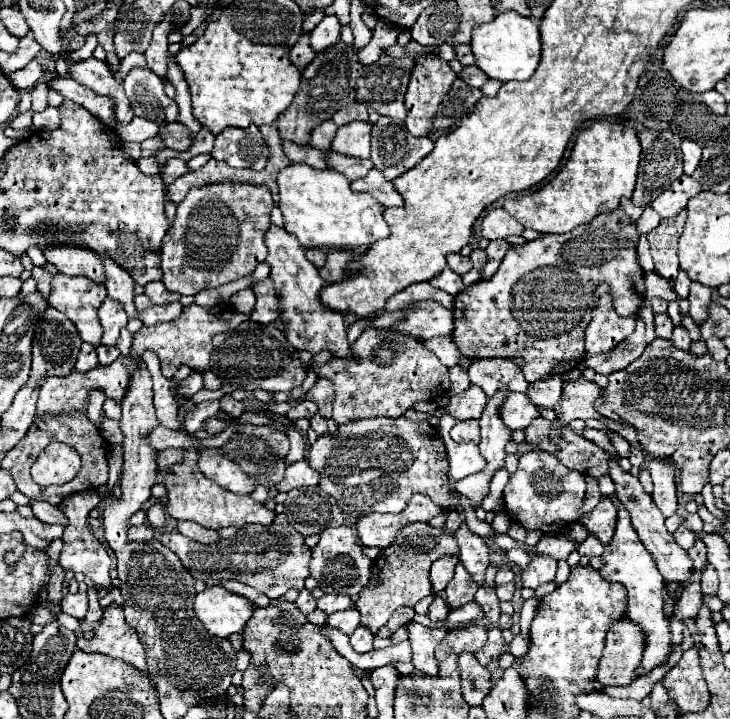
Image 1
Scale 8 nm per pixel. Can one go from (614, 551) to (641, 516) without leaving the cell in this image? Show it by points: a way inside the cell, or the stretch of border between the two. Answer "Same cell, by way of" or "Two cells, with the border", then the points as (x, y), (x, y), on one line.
Two cells, with the border (619, 504), (622, 504), (629, 511), (632, 525), (640, 541), (642, 541), (644, 547), (654, 558), (658, 571), (664, 576), (667, 583)

